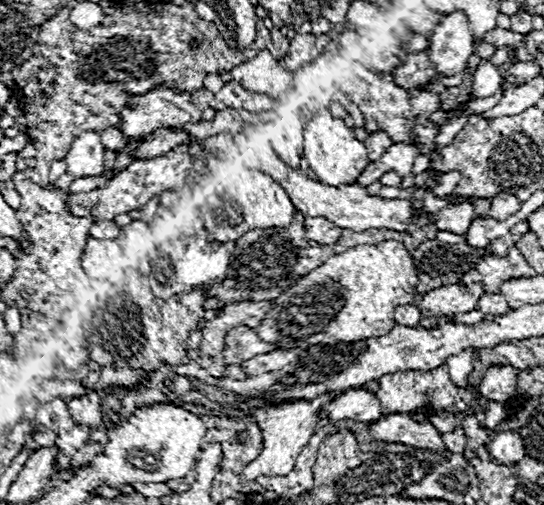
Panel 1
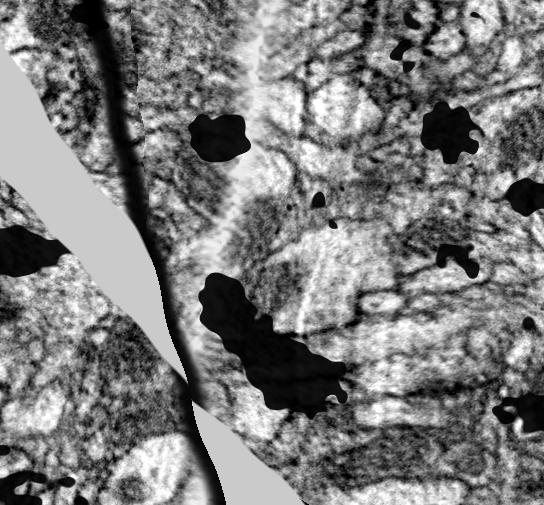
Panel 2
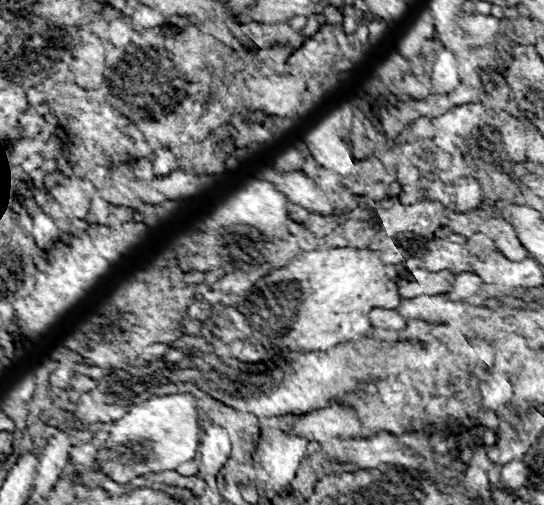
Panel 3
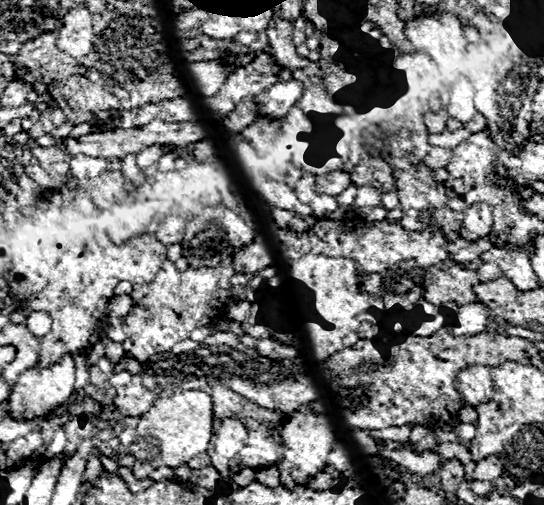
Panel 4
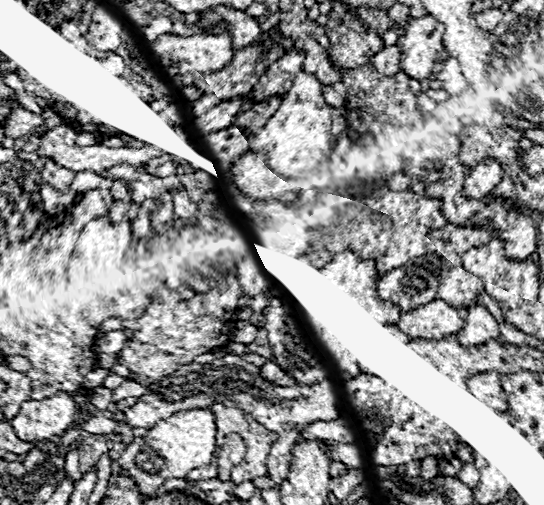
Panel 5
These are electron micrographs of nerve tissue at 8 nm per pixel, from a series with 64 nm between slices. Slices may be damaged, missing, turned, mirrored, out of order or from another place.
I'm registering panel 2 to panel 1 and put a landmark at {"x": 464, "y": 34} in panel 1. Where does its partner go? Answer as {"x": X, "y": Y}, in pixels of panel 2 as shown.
{"x": 493, "y": 1}

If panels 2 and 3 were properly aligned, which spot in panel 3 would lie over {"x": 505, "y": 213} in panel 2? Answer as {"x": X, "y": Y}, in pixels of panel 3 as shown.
{"x": 476, "y": 225}

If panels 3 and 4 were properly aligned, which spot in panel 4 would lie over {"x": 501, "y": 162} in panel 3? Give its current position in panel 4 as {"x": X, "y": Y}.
{"x": 517, "y": 189}

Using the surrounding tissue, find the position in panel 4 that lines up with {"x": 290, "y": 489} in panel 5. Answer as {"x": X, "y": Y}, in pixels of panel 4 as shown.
{"x": 289, "y": 467}

